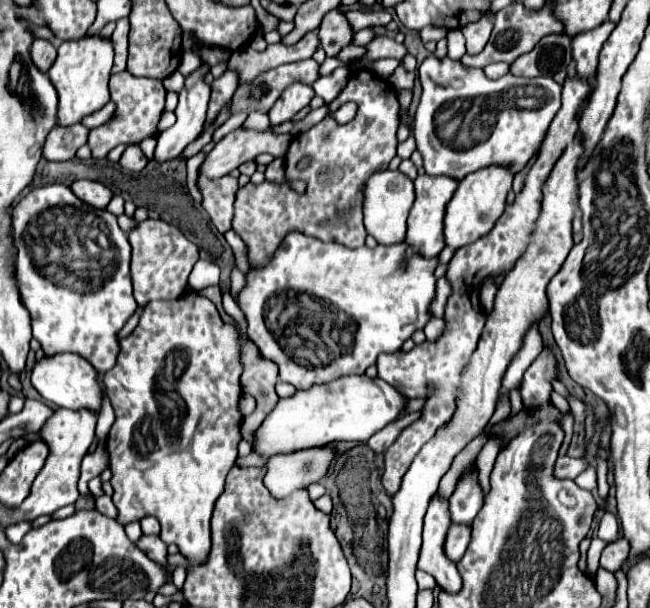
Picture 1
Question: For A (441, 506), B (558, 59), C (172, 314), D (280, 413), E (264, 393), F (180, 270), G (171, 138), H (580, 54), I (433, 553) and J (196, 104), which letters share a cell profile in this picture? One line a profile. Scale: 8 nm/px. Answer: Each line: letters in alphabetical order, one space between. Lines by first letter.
A I
B
C
D
E
F
G J
H

